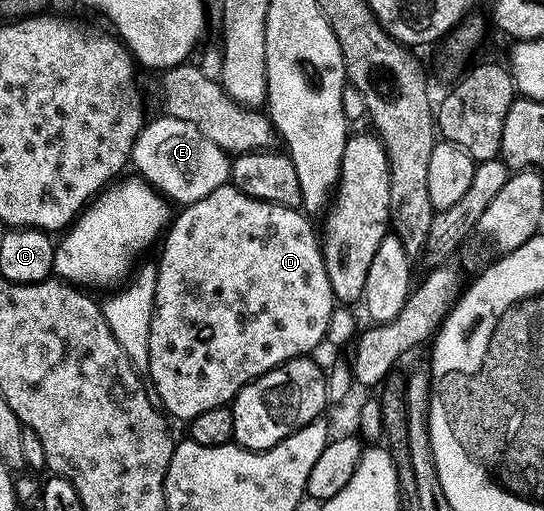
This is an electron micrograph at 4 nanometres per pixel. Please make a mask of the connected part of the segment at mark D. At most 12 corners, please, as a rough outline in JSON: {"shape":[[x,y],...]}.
{"shape":[[215,188],[164,235],[148,381],[188,420],[325,342],[297,208]]}

